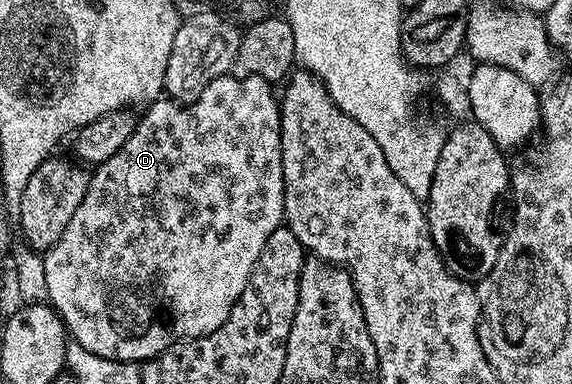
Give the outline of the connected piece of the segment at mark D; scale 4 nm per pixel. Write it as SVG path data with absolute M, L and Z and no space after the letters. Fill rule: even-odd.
M226 75L217 77L211 83L207 83L207 87L203 87L203 91L192 98L188 103L178 103L173 99L158 99L148 106L149 109L137 123L137 130L131 135L131 139L127 139L127 143L123 143L121 150L115 155L111 155L111 159L107 159L103 164L94 168L89 178L88 189L83 197L82 203L75 209L71 223L65 228L63 235L58 241L46 250L42 261L44 263L44 274L47 280L47 299L56 309L61 320L65 323L68 336L72 338L76 344L81 345L87 351L91 351L100 357L106 357L112 361L132 361L134 363L144 363L152 361L161 356L162 353L168 351L176 341L187 341L190 337L201 337L204 333L215 331L219 327L223 327L225 320L231 315L231 311L235 307L235 303L239 299L239 295L243 295L243 287L247 287L249 276L253 274L255 263L259 259L259 255L263 251L263 247L267 243L267 239L271 235L271 231L275 231L283 224L285 215L285 184L283 183L283 167L281 166L281 106L278 98L273 98L274 86L270 82L265 81L262 77L234 77Z

